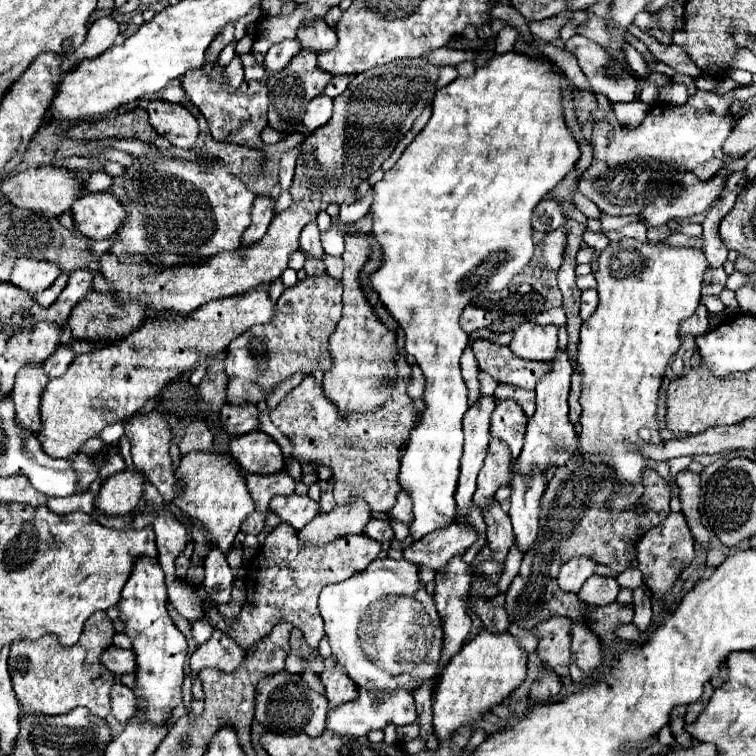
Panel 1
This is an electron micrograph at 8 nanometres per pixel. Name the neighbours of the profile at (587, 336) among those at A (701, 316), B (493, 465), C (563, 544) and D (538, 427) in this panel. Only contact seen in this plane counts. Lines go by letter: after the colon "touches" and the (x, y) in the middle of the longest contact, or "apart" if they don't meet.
A: touches (686, 319)
B: apart
C: touches (617, 482)
D: touches (577, 436)

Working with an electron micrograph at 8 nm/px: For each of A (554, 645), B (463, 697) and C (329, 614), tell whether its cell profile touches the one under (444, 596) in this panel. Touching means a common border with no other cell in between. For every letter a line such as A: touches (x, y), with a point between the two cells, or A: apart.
A: apart
B: touches (450, 659)
C: touches (443, 633)

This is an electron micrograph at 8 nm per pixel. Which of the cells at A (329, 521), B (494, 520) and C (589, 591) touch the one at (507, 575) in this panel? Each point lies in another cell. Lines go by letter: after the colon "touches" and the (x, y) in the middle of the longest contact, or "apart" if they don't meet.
A: apart
B: touches (507, 554)
C: apart

